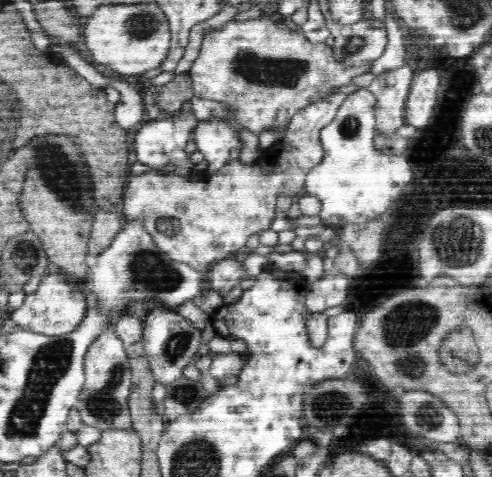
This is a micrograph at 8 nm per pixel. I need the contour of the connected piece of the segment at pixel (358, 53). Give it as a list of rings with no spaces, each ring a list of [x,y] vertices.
[[[328,16],[326,23],[334,38],[333,51],[345,65],[372,62],[386,49],[386,26],[375,17],[341,25]]]

